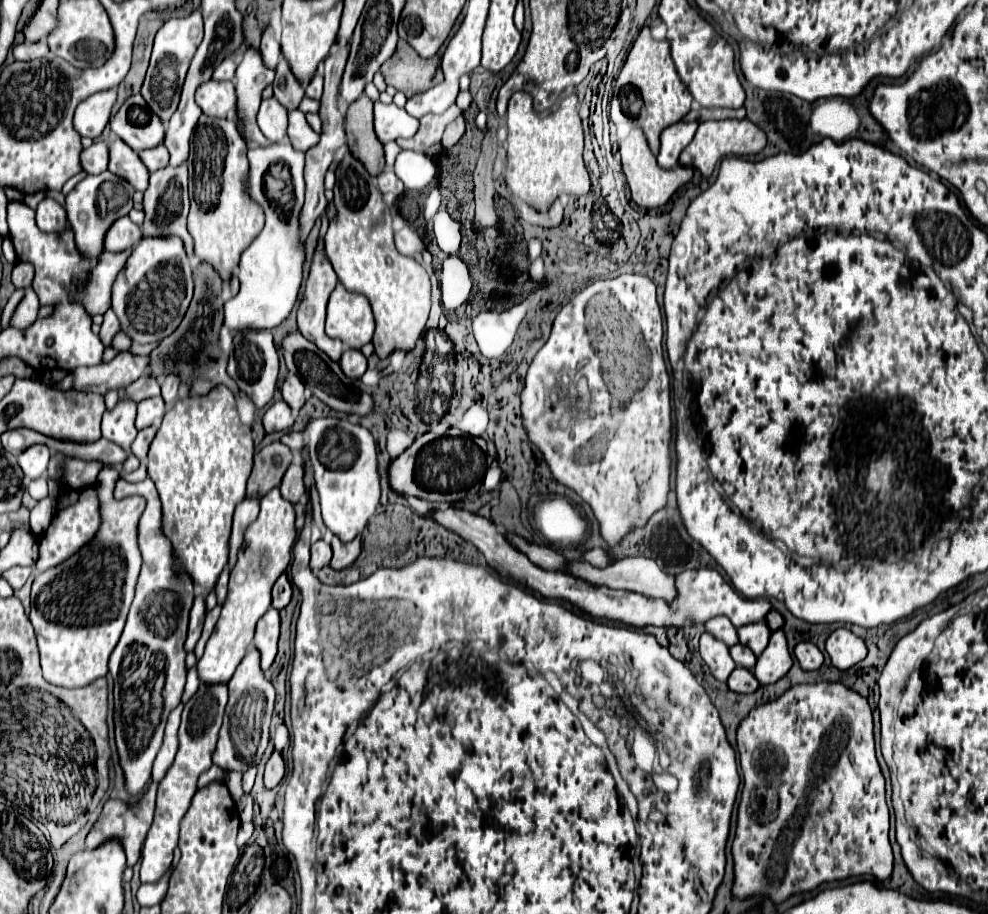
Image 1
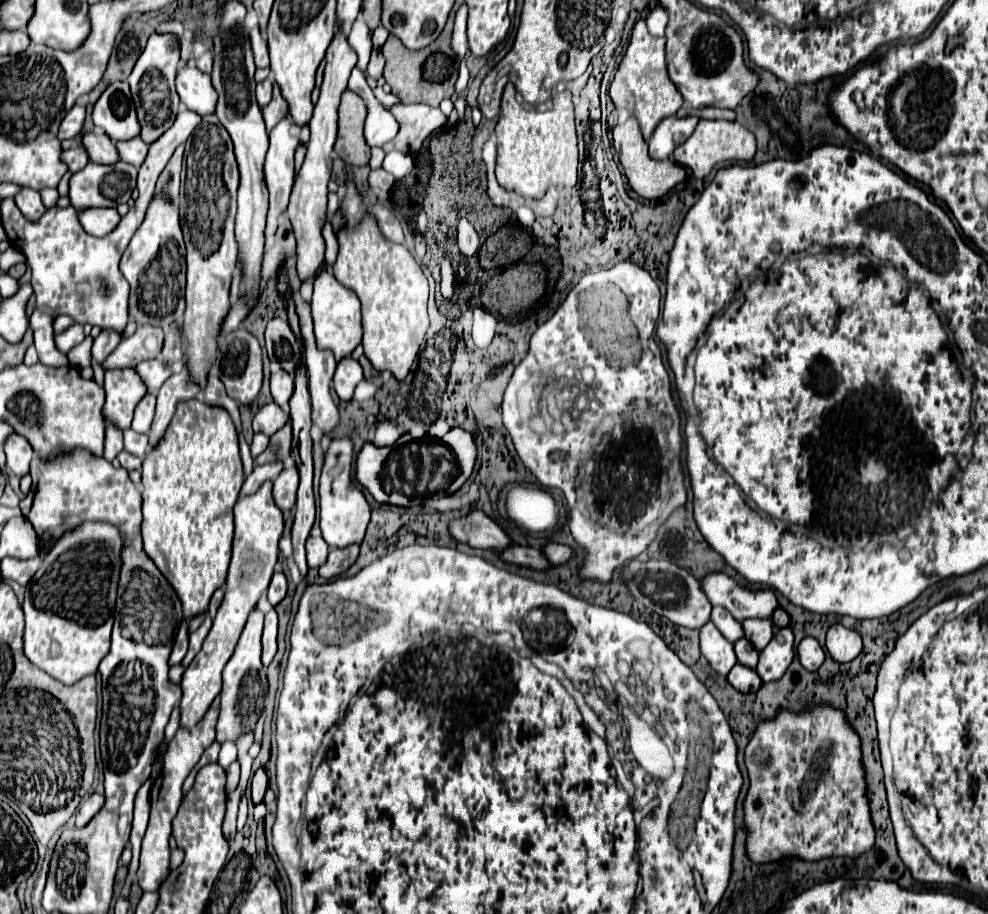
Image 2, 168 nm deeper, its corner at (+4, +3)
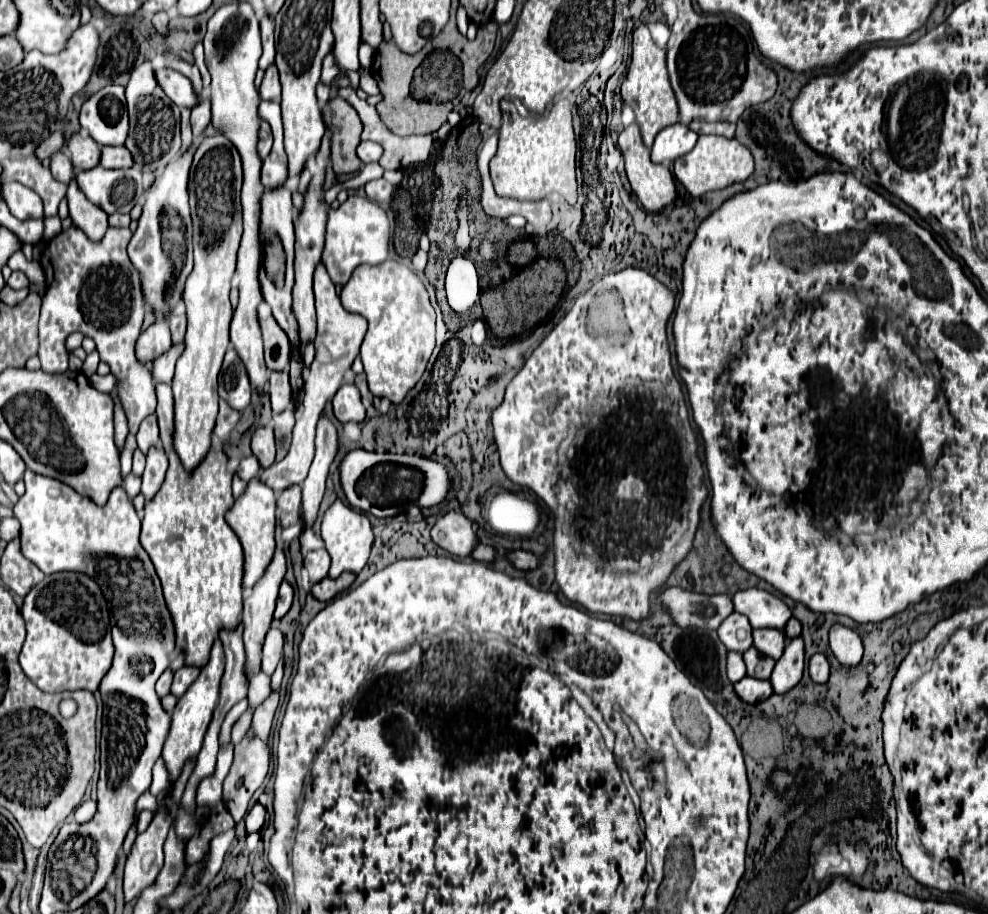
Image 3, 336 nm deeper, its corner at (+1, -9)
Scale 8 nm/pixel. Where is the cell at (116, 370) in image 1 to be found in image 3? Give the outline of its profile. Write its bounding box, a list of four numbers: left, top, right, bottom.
[137,320,171,366]

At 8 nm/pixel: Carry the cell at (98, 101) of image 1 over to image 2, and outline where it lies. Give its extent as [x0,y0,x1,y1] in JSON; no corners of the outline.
[58,104,84,140]

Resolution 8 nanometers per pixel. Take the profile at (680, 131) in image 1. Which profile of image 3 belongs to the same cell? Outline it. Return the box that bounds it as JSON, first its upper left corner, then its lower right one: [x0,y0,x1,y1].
[651,124,697,166]

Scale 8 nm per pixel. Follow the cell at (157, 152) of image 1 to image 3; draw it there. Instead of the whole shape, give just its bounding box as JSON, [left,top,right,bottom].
[101,146,133,168]

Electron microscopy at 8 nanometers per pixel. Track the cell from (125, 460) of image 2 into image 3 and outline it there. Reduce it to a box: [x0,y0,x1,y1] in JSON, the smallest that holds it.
[123,474,141,498]

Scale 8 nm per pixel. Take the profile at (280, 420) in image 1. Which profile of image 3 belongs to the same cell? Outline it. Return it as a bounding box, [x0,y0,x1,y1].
[251,426,275,468]

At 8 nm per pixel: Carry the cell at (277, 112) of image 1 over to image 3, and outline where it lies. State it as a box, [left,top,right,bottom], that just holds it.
[259,66,281,100]

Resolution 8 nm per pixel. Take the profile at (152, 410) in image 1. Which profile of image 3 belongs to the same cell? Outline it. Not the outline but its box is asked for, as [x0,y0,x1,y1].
[137,414,159,454]

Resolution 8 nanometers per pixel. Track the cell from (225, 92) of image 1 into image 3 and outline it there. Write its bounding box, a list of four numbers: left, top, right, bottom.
[157,68,199,108]

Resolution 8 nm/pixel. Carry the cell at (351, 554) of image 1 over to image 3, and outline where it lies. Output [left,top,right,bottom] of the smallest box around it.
[311,572,355,602]

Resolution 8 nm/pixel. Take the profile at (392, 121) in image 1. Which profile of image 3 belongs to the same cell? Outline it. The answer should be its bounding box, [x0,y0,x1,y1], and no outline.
[357,140,383,164]

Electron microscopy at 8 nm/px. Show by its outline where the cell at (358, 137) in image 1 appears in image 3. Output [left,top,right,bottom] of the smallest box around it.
[323,98,363,174]

